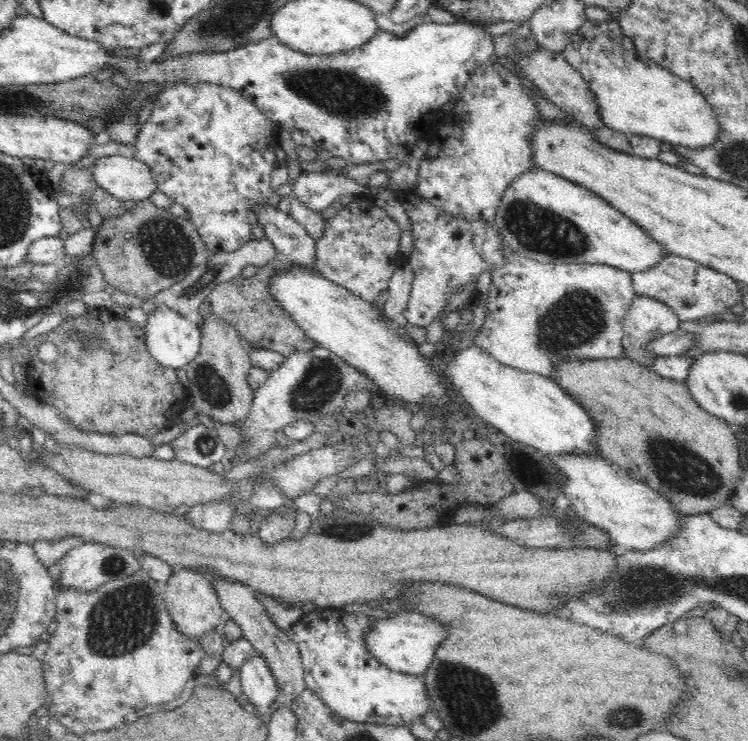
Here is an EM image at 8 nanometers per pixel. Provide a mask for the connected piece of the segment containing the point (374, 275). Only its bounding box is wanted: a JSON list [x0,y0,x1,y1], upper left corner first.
[315,200,406,306]

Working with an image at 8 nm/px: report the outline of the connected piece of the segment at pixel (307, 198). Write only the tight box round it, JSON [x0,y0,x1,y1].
[292,171,368,212]

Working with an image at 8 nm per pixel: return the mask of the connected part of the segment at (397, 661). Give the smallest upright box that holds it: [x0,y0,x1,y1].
[363,610,448,676]

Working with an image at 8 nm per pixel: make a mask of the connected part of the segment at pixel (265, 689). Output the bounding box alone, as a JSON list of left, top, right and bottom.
[239,652,279,706]

